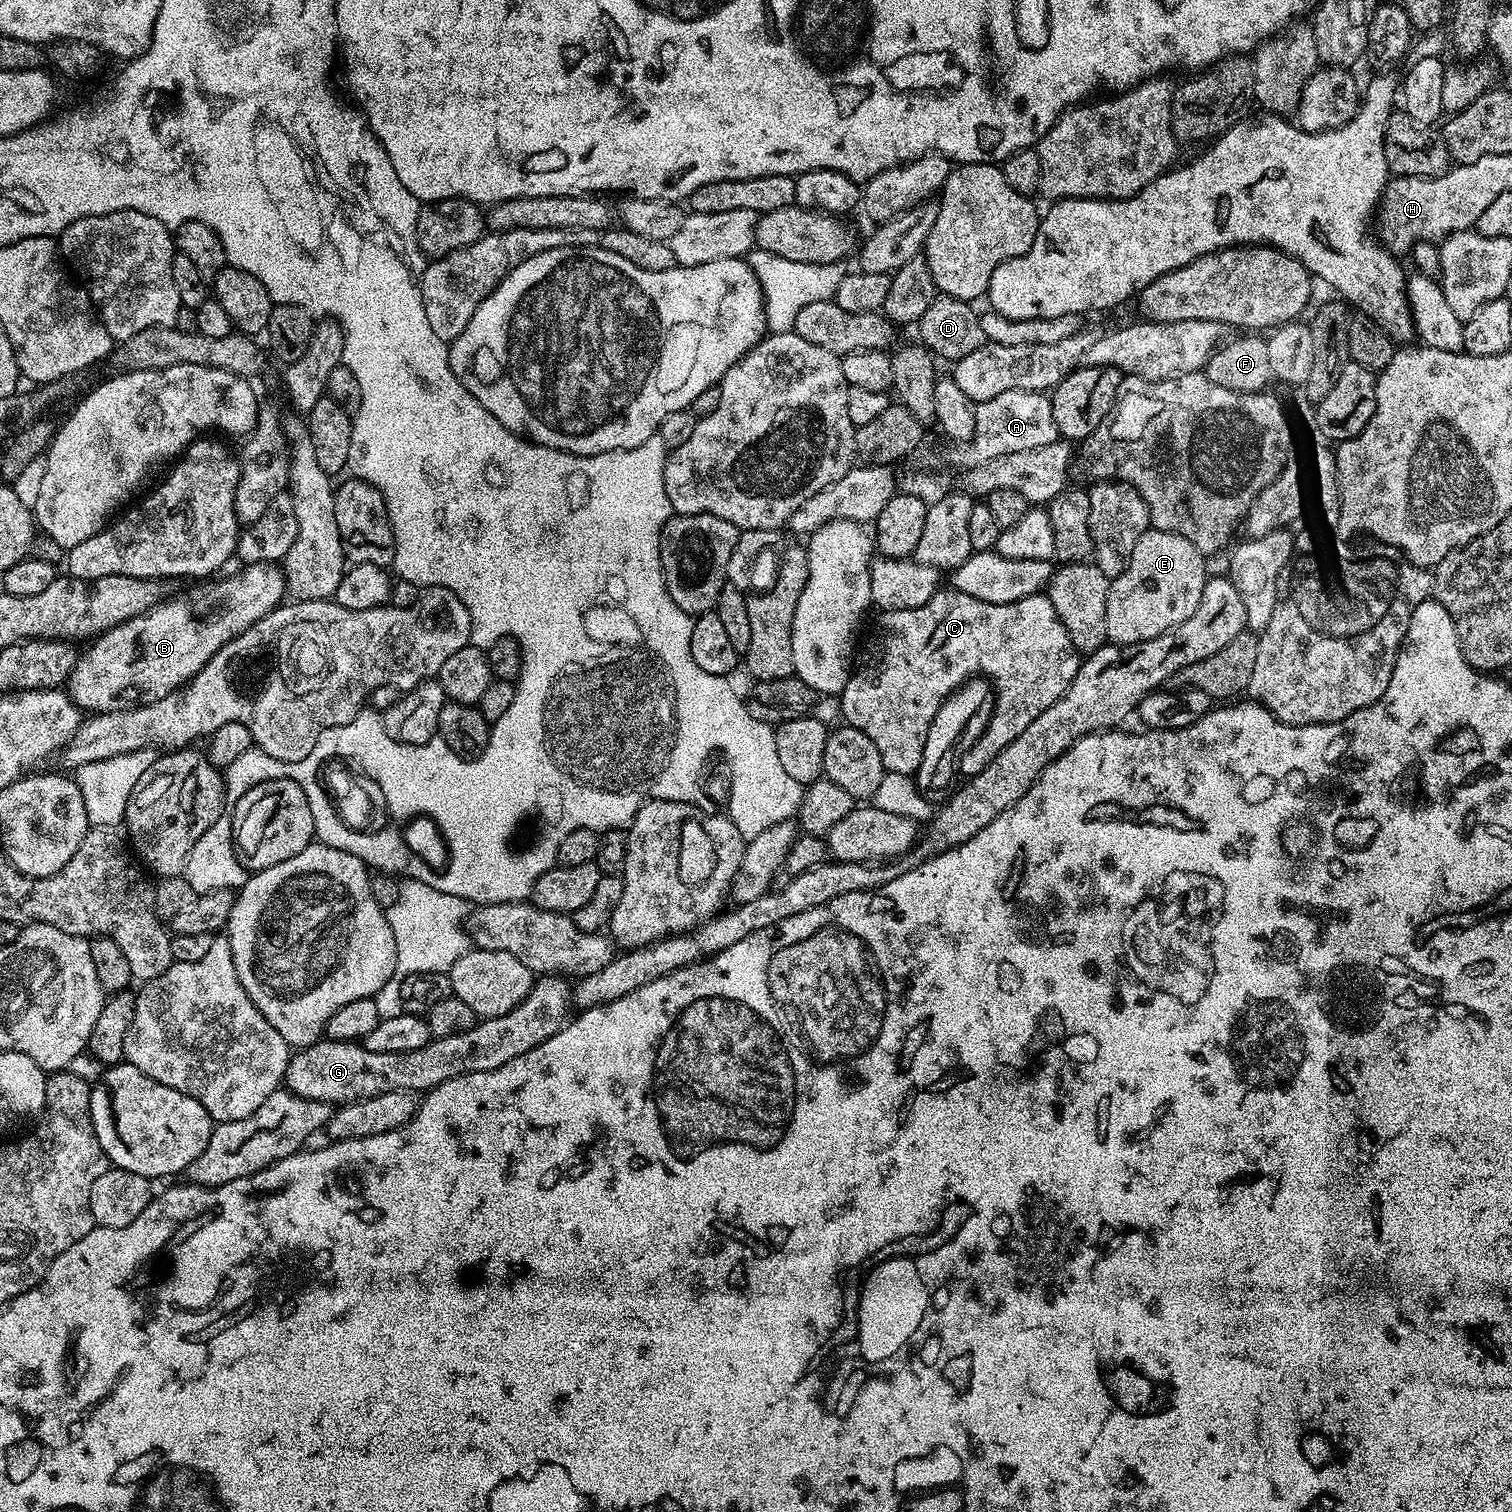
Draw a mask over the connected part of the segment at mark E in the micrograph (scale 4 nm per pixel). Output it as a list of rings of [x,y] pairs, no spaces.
[[[1149,527],[1134,542],[1134,548],[1128,559],[1128,565],[1108,585],[1106,598],[1106,634],[1113,644],[1137,644],[1150,638],[1158,638],[1171,628],[1177,628],[1194,610],[1198,610],[1198,602],[1202,602],[1202,590],[1206,573],[1204,573],[1205,553],[1198,551],[1194,542],[1182,538],[1182,534],[1174,534],[1166,530]]]

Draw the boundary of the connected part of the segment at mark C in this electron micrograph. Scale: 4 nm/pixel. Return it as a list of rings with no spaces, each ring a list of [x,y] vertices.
[[[948,586],[936,592],[926,606],[914,610],[881,611],[879,615],[864,653],[863,648],[859,653],[852,677],[838,695],[844,720],[851,727],[862,730],[862,734],[878,746],[878,754],[882,754],[882,762],[889,772],[907,776],[916,773],[934,714],[938,714],[944,700],[965,680],[984,677],[994,682],[996,705],[978,742],[974,742],[974,746],[958,760],[959,771],[965,777],[976,776],[986,770],[986,766],[990,766],[990,762],[994,762],[994,758],[998,758],[998,754],[1002,754],[1002,750],[1006,750],[1006,746],[1010,746],[1010,742],[1042,714],[1042,710],[1054,706],[1054,702],[1062,698],[1082,663],[1081,653],[1076,651],[1074,642],[1070,642],[1066,626],[1062,626],[1054,606],[1044,594],[1022,598],[1018,602],[991,604]]]

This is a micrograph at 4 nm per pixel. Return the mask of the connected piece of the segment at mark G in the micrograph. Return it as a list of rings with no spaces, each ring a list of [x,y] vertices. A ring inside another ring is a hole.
[[[541,975],[533,983],[530,994],[526,994],[524,1001],[514,1006],[514,1010],[481,1019],[462,1034],[435,1037],[422,1046],[422,1050],[374,1054],[374,1050],[366,1050],[360,1042],[321,1038],[309,1048],[299,1049],[289,1059],[284,1084],[295,1096],[333,1106],[390,1094],[394,1090],[427,1094],[447,1080],[498,1070],[506,1066],[506,1062],[534,1050],[558,1034],[569,1019],[568,1008],[573,1007],[572,990],[573,985],[563,975]]]

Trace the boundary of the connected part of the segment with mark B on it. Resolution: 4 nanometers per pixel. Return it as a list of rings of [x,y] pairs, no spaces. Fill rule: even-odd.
[[[249,564],[241,569],[240,576],[201,583],[204,584],[201,588],[196,588],[177,600],[165,599],[150,611],[130,618],[114,626],[109,632],[95,637],[90,644],[92,649],[77,659],[74,670],[67,678],[68,697],[85,713],[95,714],[140,708],[183,688],[207,666],[219,648],[226,646],[226,642],[230,642],[238,634],[254,626],[254,622],[266,618],[266,614],[285,603],[286,581],[283,571],[276,564]]]

